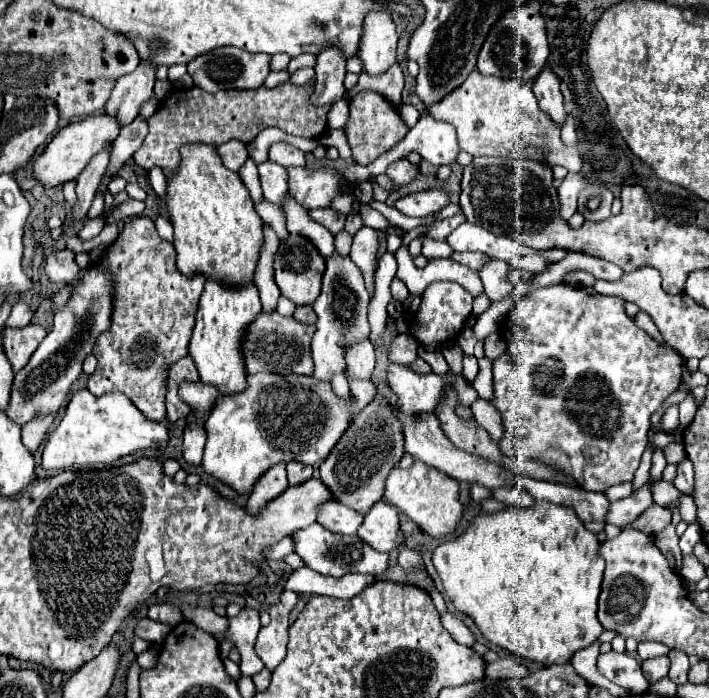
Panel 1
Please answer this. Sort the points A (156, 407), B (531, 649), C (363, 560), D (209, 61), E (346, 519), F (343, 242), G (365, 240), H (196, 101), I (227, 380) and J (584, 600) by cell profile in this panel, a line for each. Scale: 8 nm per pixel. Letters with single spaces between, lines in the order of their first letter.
A
B J
C
D
E
F
G
H
I

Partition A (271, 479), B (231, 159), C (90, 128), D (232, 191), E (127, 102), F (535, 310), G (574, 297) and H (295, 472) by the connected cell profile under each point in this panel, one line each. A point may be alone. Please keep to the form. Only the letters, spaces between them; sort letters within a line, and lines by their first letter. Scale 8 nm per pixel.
A
B
C
D
E
F G
H

